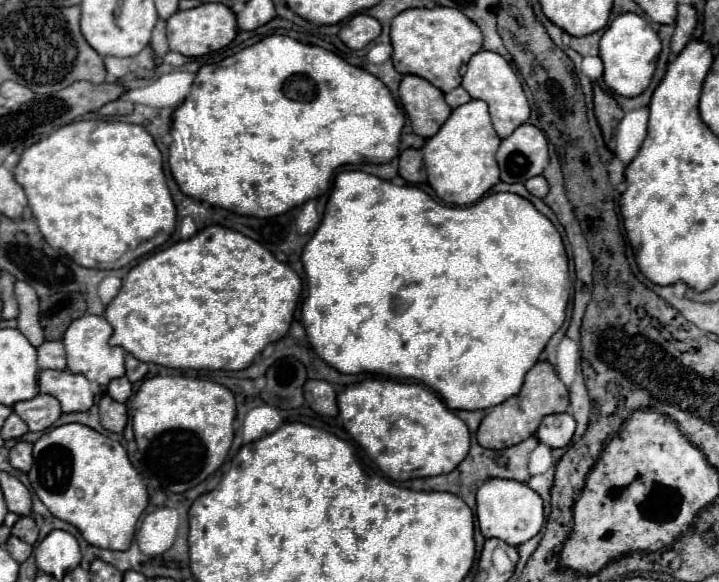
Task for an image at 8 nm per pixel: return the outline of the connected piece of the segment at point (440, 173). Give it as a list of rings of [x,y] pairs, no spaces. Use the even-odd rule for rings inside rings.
[[[471,99],[469,103],[455,107],[439,131],[423,145],[429,185],[437,197],[449,205],[471,205],[481,199],[493,185],[499,183],[499,165],[495,161],[499,143],[501,139],[491,125],[485,101]]]

